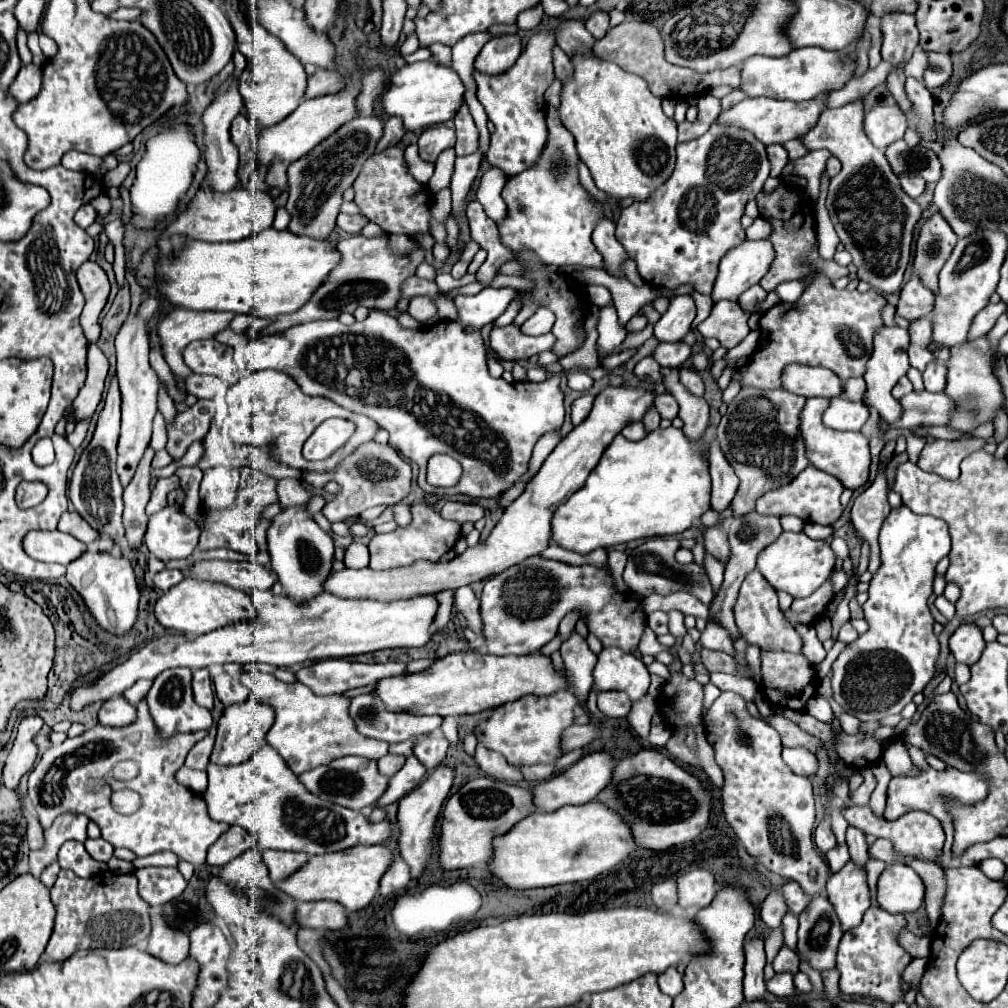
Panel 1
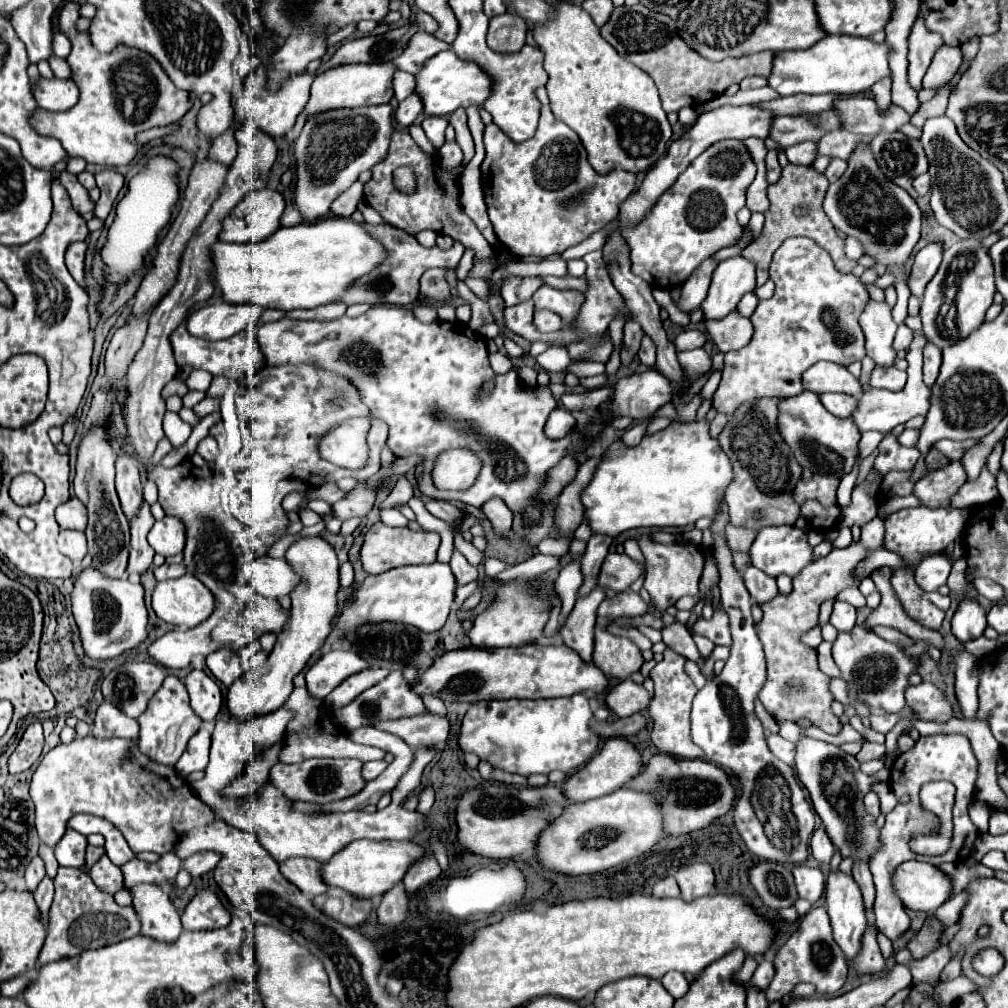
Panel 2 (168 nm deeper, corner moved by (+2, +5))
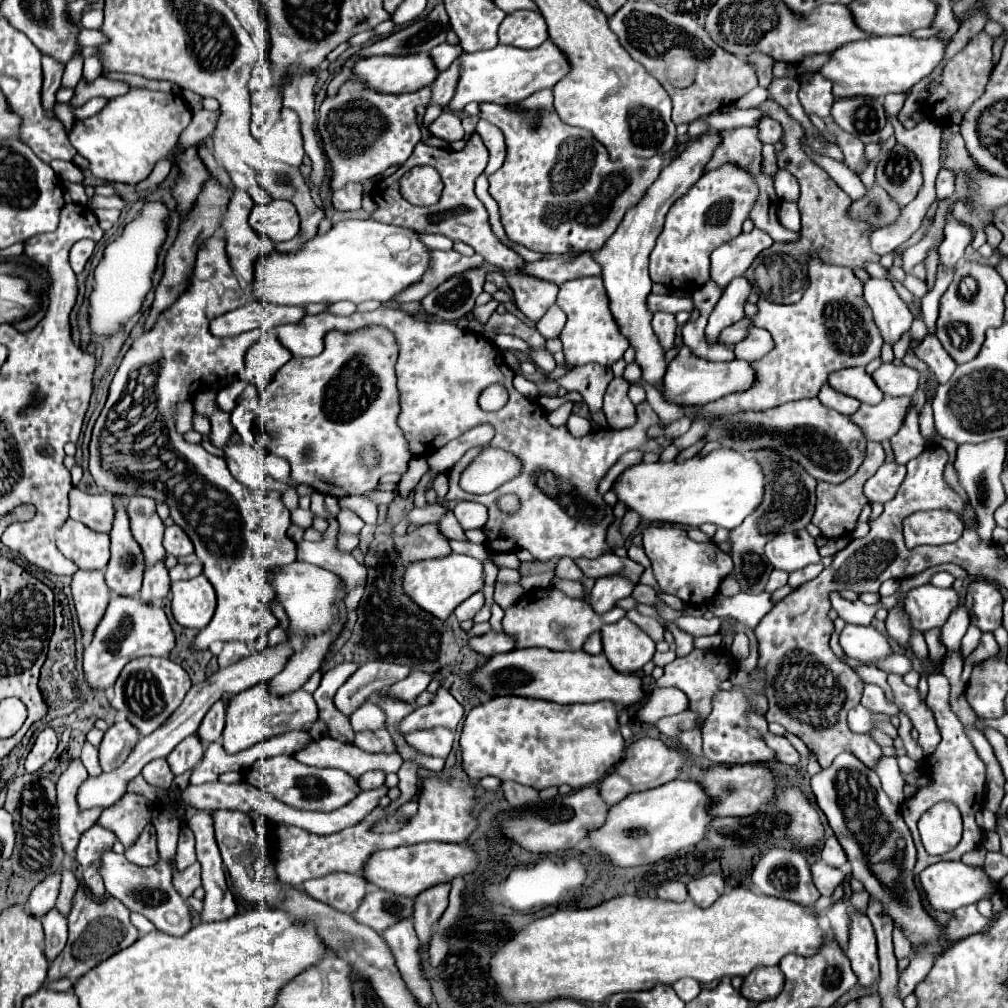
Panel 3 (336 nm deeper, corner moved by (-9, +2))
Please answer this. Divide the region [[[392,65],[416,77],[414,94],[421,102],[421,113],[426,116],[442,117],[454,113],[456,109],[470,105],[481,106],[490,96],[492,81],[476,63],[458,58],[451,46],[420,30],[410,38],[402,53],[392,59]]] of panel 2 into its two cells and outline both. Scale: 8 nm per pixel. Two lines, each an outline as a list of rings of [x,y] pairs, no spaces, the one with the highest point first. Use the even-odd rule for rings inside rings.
[[[420,30],[410,38],[402,53],[391,62],[398,70],[415,75],[427,59],[444,50],[451,50],[451,46],[436,39],[431,33]]]
[[[453,50],[441,51],[427,59],[414,77],[416,85],[413,93],[420,99],[421,113],[426,116],[442,117],[470,105],[481,106],[490,96],[492,81],[489,75],[481,71],[476,63],[459,59]]]

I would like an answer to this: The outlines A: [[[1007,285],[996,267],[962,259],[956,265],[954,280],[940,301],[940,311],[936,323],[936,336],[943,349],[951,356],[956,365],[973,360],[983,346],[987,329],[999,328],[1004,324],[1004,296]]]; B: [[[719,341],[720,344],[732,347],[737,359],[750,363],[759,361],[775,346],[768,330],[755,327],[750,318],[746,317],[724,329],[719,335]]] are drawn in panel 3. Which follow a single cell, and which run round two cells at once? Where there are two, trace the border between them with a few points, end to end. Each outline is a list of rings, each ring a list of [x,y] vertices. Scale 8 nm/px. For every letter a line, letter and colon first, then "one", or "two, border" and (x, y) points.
A: one
B: two, border (752, 325), (747, 334), (733, 347)

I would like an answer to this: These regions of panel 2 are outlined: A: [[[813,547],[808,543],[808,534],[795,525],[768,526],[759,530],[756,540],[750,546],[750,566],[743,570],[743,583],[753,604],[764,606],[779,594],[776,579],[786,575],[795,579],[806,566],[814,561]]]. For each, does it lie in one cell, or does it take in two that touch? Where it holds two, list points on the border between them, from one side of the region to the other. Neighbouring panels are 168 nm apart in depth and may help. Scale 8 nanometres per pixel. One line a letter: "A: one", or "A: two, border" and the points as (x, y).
A: two, border (750, 564), (762, 570), (774, 578)

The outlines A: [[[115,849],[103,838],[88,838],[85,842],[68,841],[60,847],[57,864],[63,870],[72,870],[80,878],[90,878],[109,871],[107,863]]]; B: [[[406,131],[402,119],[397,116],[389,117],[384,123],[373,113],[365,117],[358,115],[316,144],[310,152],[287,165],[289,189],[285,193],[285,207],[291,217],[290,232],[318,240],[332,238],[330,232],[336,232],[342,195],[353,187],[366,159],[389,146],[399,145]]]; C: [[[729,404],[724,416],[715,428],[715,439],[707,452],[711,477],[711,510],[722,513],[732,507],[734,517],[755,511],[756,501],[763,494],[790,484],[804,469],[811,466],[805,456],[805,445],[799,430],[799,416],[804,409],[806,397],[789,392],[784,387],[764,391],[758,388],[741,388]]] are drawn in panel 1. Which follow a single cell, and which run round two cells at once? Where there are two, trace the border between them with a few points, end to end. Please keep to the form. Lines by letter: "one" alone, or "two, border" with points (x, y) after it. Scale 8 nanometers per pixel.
A: two, border (83, 842), (85, 850), (94, 859), (106, 863)
B: two, border (384, 123), (381, 137), (375, 145), (375, 152)
C: two, border (714, 439), (717, 441), (725, 460), (738, 478), (739, 483), (730, 502), (731, 506)

